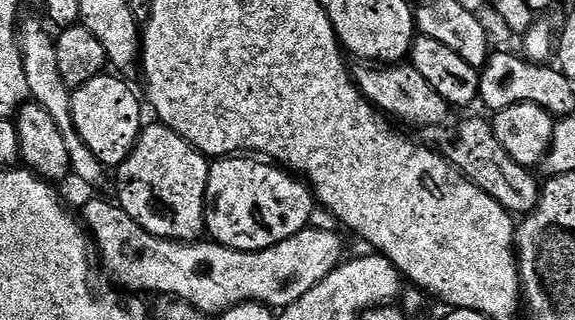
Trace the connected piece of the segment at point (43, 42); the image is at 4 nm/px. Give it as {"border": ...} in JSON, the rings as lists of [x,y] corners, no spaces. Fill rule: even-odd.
{"border":[[[24,19],[18,29],[19,49],[23,52],[25,80],[30,99],[45,110],[49,110],[53,122],[57,122],[57,130],[61,130],[61,138],[65,138],[65,146],[69,150],[69,162],[74,175],[76,177],[79,175],[87,184],[99,184],[103,180],[105,166],[95,157],[93,150],[89,150],[89,146],[85,146],[81,134],[77,134],[71,105],[72,89],[68,88],[65,78],[61,78],[61,70],[57,70],[55,41],[52,33],[47,33],[48,25],[43,20],[42,22]]]}

